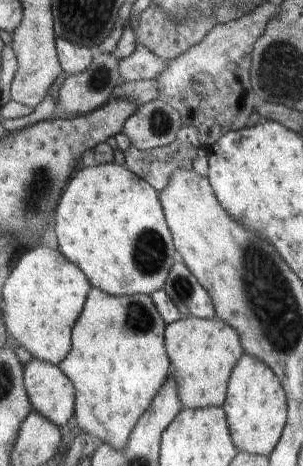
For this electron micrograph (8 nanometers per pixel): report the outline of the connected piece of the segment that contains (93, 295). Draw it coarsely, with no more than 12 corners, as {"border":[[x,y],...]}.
{"border":[[90,287],[58,364],[81,432],[127,444],[172,375],[150,296]]}

